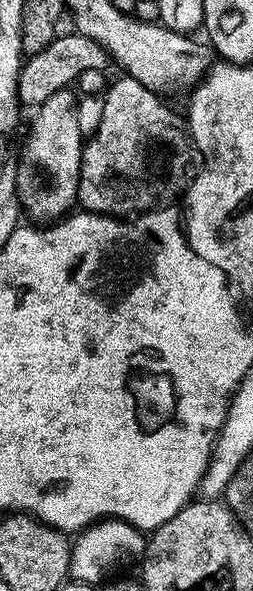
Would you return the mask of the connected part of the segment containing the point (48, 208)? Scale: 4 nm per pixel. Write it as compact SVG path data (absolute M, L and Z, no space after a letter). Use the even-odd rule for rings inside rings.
M67 88L60 89L40 104L35 110L36 118L32 121L32 130L29 131L28 138L24 141L24 150L18 153L16 197L20 200L23 212L27 216L29 213L33 217L29 218L36 223L55 223L77 204L80 164L86 137L80 134L78 129L77 98L71 97L69 93Z

